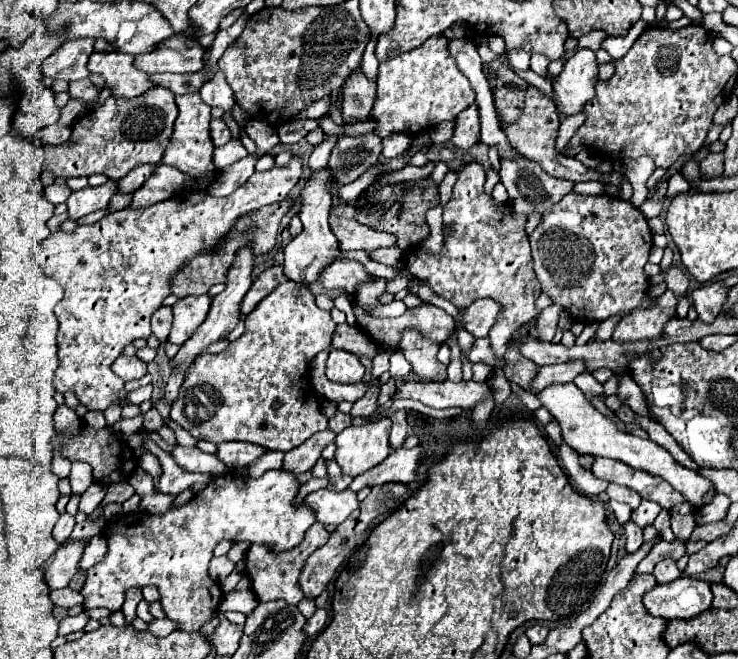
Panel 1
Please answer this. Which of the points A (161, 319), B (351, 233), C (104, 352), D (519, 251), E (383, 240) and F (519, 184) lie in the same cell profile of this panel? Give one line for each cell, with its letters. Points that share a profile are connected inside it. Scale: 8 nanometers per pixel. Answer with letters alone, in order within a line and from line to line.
A
B E
C
D
F

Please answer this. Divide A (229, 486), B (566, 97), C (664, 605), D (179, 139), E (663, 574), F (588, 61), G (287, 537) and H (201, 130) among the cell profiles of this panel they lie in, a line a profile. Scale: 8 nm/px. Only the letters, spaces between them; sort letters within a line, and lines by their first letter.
A G
B F
C
D H
E

